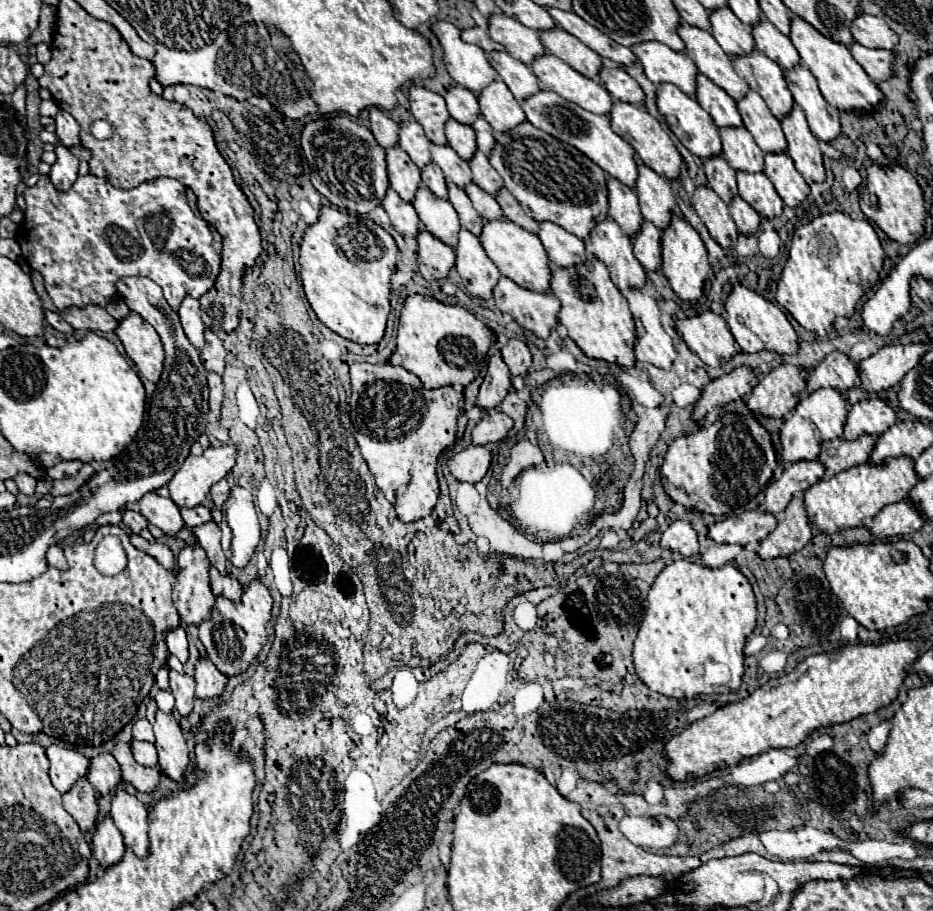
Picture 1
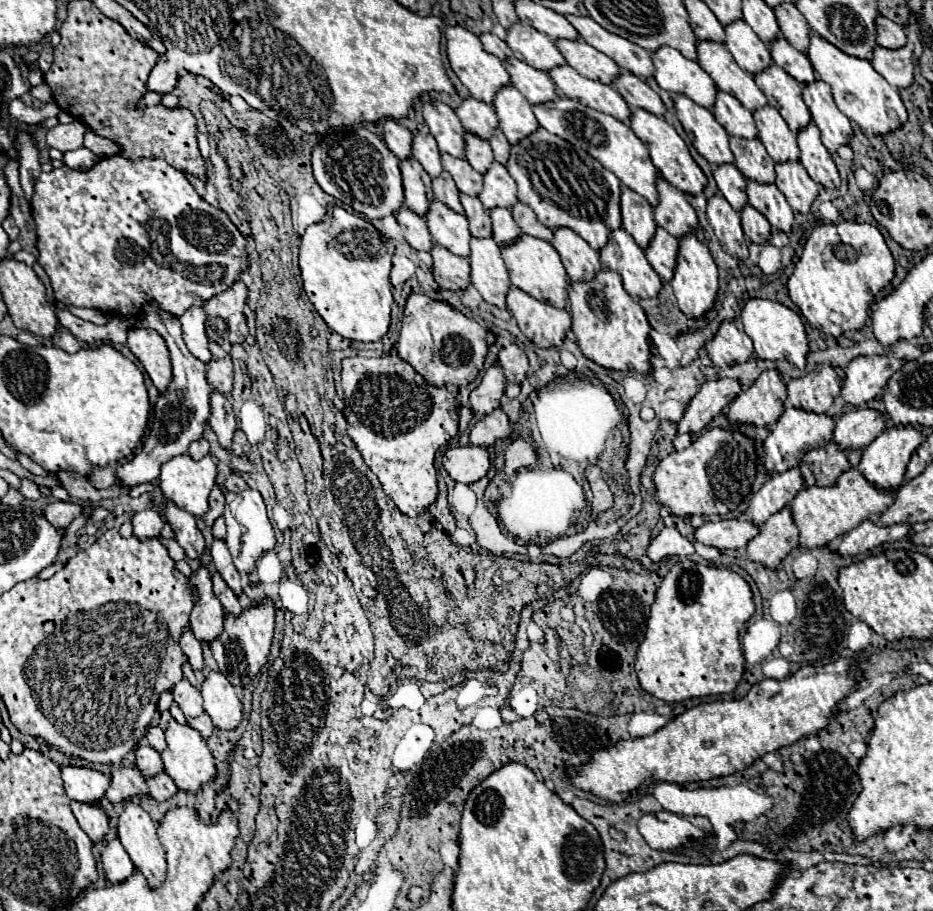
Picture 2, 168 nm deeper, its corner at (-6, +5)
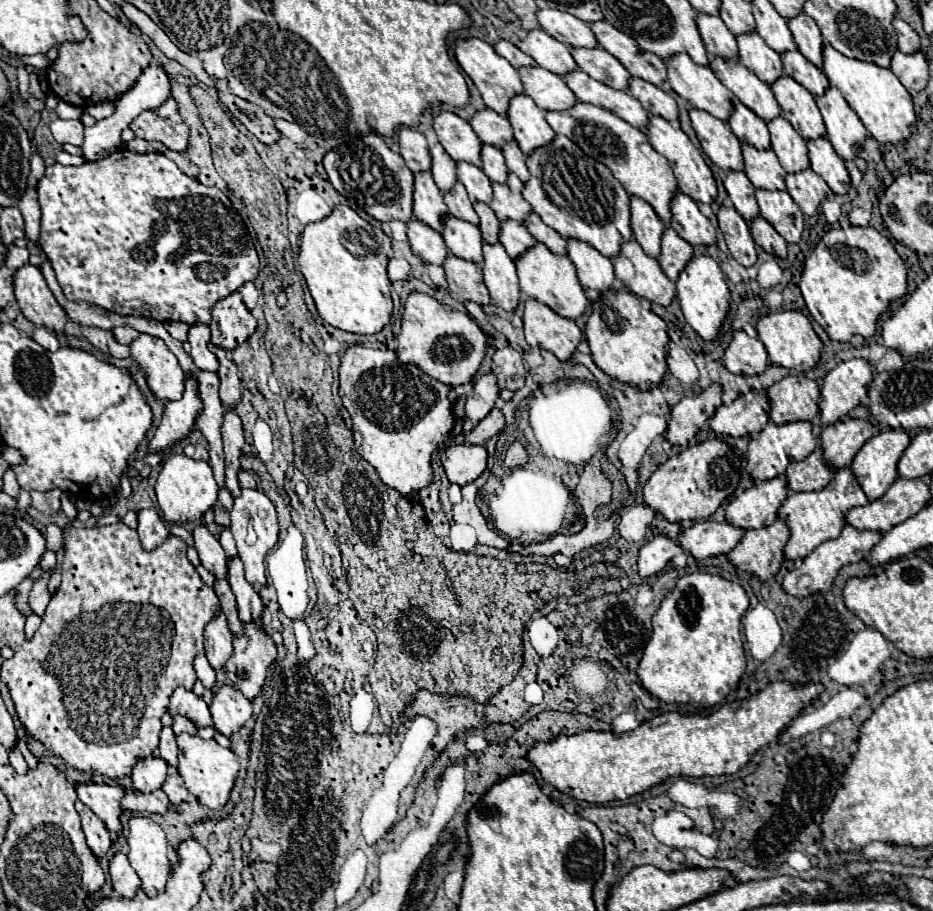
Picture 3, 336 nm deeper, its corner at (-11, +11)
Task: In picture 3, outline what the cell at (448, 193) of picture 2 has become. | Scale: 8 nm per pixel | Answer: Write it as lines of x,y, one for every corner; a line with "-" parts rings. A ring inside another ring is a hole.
460,181
452,187
452,191
448,191
444,195
444,203
448,207
448,215
452,215
456,219
462,219
462,221
468,221
472,225
478,225
478,215
472,209
472,203
466,195
466,189

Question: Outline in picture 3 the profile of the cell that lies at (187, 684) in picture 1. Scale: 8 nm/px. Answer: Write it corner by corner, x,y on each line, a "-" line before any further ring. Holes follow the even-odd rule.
178,687
172,693
168,713
170,713
170,717
176,717
176,715
186,717
190,723
194,723
196,729
212,725
210,711
208,711
208,705
204,703
204,699
196,697
192,691
186,691
184,687

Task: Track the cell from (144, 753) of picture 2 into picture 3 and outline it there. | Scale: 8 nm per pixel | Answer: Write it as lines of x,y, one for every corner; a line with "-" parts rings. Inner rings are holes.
150,757
150,759
140,759
134,769
132,769
132,789
136,793
152,793
156,789
160,789
164,785
166,779
166,763
162,763
162,759
158,757

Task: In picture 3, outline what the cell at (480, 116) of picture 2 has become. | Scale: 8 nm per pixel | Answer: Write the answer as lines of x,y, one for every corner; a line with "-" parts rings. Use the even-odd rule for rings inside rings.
482,109
474,115
474,119
470,121
474,133
480,137
482,143
492,145
496,149
502,149
508,141
514,139
512,135
512,127
510,121
502,115
498,115
492,109

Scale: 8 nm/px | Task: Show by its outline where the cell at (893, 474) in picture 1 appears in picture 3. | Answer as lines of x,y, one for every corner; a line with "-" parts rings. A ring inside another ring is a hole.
850,469
838,471
832,481
822,491
810,491
810,493
790,493
784,503
778,509
778,517
786,523
790,529
790,539
784,547
784,561
796,561
810,555
820,543
836,539
840,535
840,529
844,529
844,515
852,507
870,503
864,495
864,491
858,487
854,473

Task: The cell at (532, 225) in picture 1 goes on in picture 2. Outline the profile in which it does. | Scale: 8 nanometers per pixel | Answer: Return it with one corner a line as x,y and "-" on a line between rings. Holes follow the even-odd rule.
515,203
511,207
511,213
513,213
513,219
515,223
519,225
519,229
527,235
533,235
533,237
539,237
539,239
545,239
545,241
551,241
553,239
553,231
545,225
541,225
533,213
533,209
529,209
525,203

